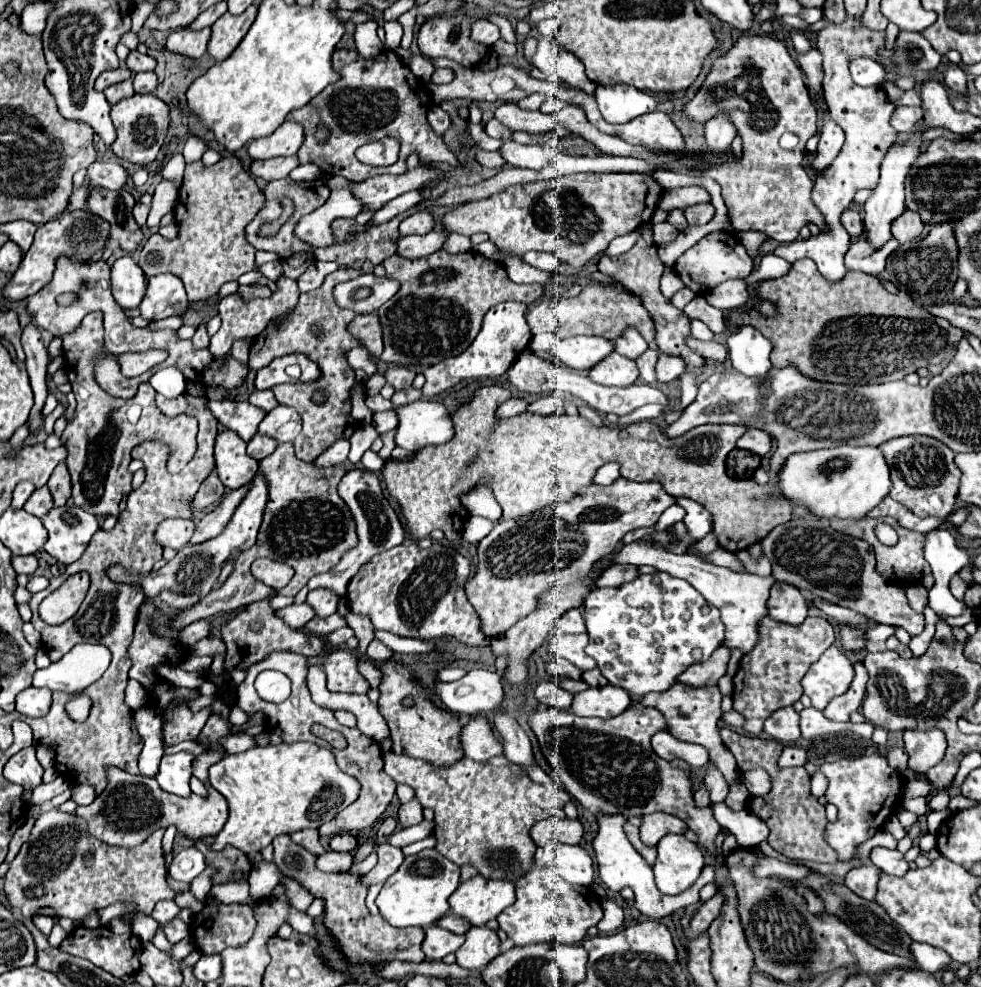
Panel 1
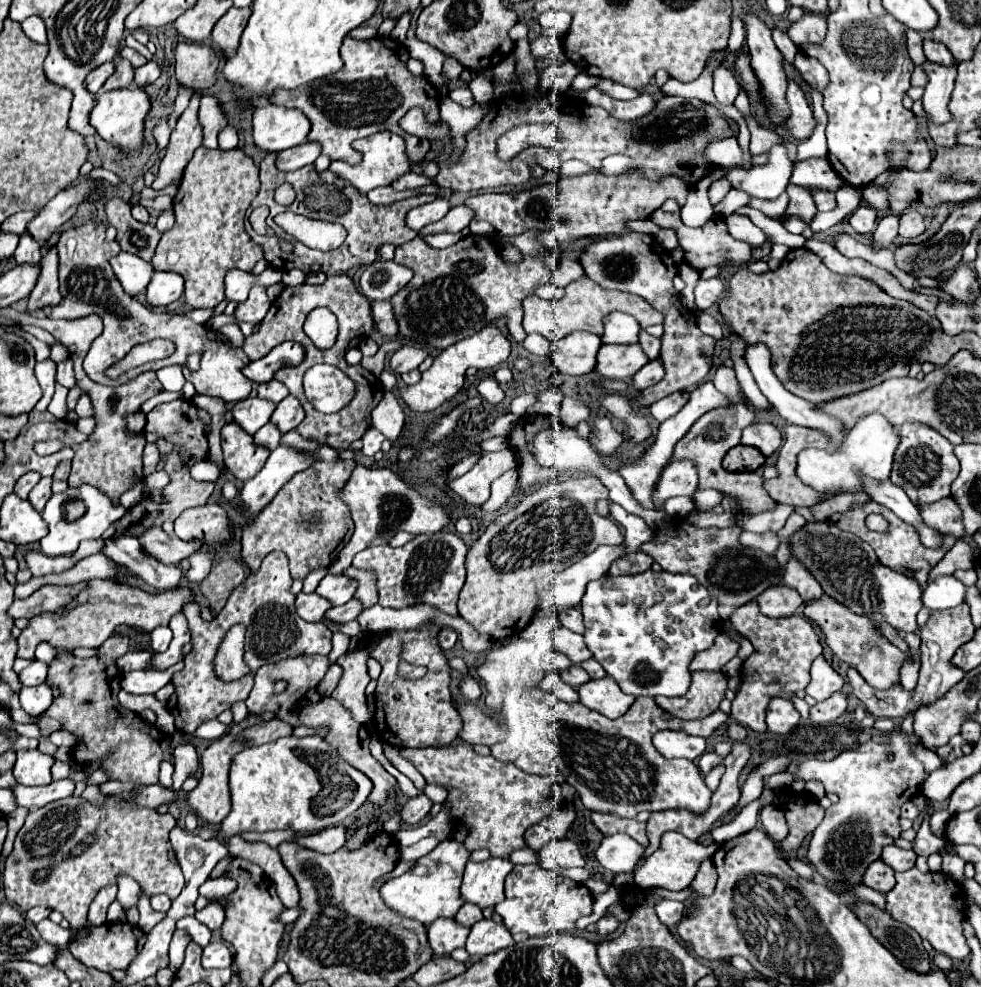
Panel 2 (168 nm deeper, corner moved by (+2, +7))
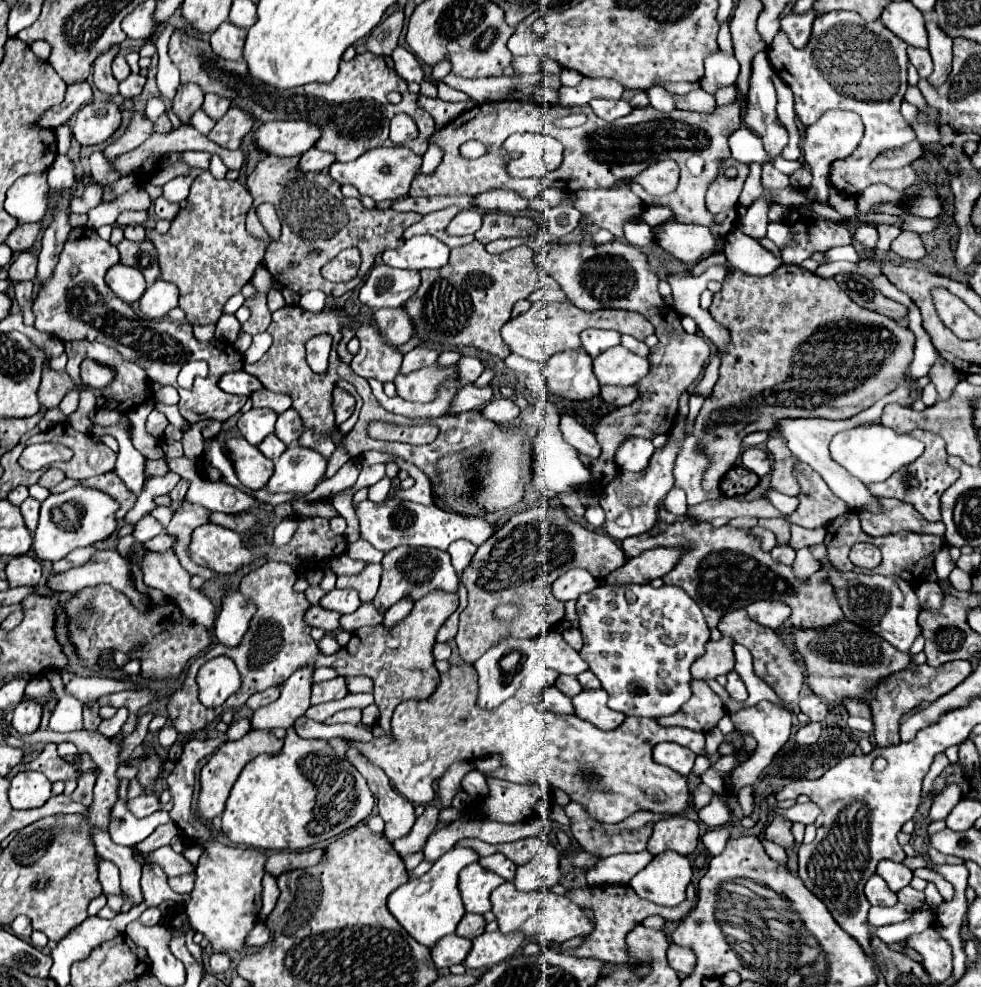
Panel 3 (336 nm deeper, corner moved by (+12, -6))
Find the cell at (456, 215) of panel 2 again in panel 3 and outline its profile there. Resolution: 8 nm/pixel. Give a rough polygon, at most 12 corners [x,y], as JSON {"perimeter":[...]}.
{"perimeter":[[461,210],[445,228],[449,236],[475,234],[477,210]]}

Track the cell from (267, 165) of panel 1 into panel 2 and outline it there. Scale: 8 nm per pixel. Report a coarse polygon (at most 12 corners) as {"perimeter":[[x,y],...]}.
{"perimeter":[[305,141],[277,157],[279,171],[295,171],[321,155],[321,145]]}

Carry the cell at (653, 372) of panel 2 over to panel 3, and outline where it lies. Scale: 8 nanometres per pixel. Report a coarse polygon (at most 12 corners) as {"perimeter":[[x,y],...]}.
{"perimeter":[[601,386],[599,396],[611,406],[637,400],[637,386]]}

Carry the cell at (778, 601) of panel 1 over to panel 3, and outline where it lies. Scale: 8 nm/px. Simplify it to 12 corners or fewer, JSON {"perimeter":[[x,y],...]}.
{"perimeter":[[753,602],[747,614],[757,624],[781,628],[791,608],[783,602]]}

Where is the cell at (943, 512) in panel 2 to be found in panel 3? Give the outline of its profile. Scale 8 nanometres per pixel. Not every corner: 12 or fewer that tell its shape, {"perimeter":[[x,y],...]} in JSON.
{"perimeter":[[881,498],[881,514],[859,512],[863,532],[945,534],[911,504]]}

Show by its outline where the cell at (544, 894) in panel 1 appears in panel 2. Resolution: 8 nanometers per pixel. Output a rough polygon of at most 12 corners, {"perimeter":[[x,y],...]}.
{"perimeter":[[515,865],[495,905],[513,935],[571,933],[591,915],[583,883]]}

